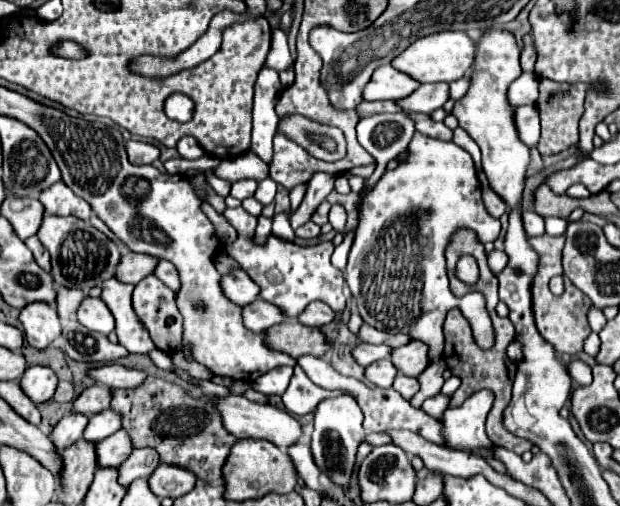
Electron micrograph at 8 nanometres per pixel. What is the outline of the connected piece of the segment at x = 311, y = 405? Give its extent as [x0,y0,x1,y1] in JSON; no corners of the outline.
[283,365,347,415]

